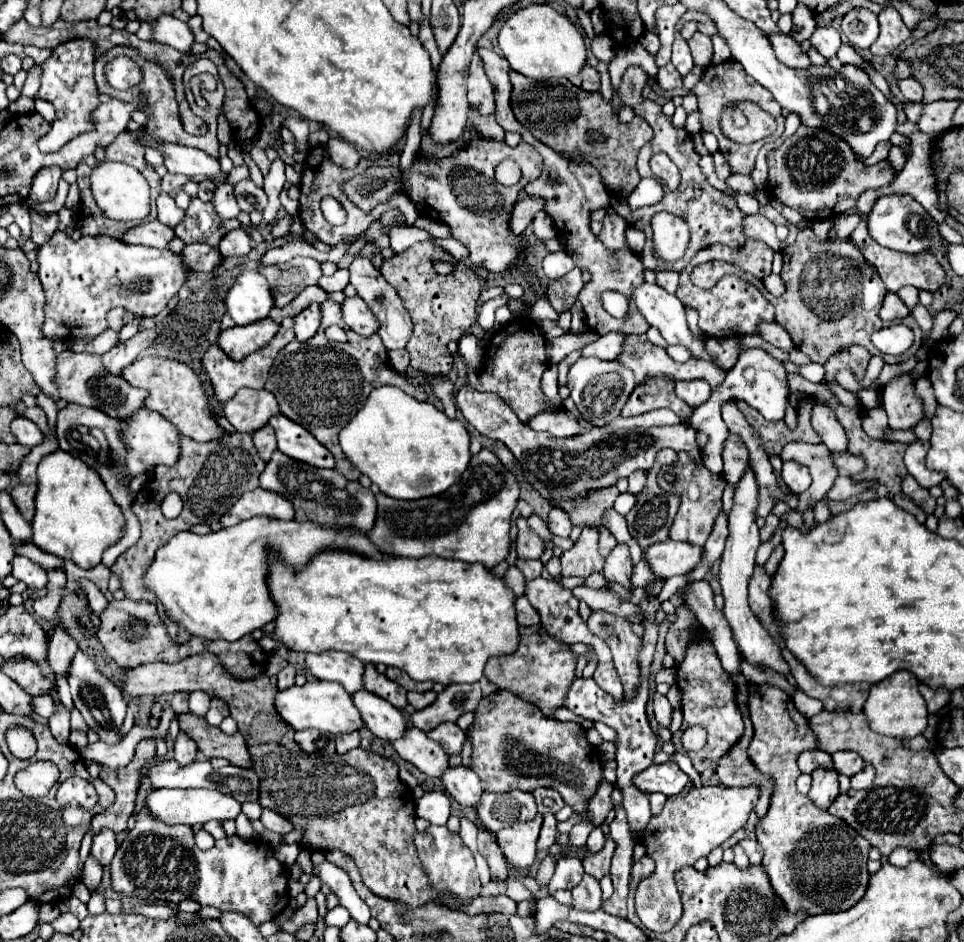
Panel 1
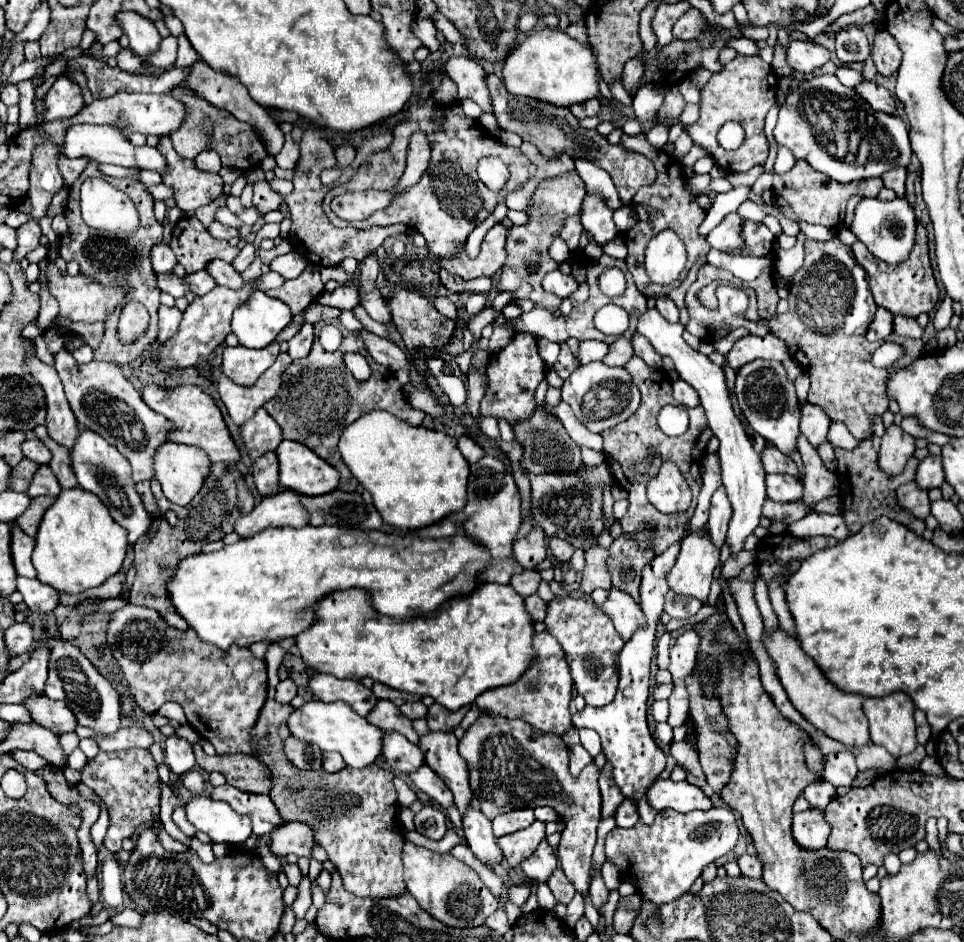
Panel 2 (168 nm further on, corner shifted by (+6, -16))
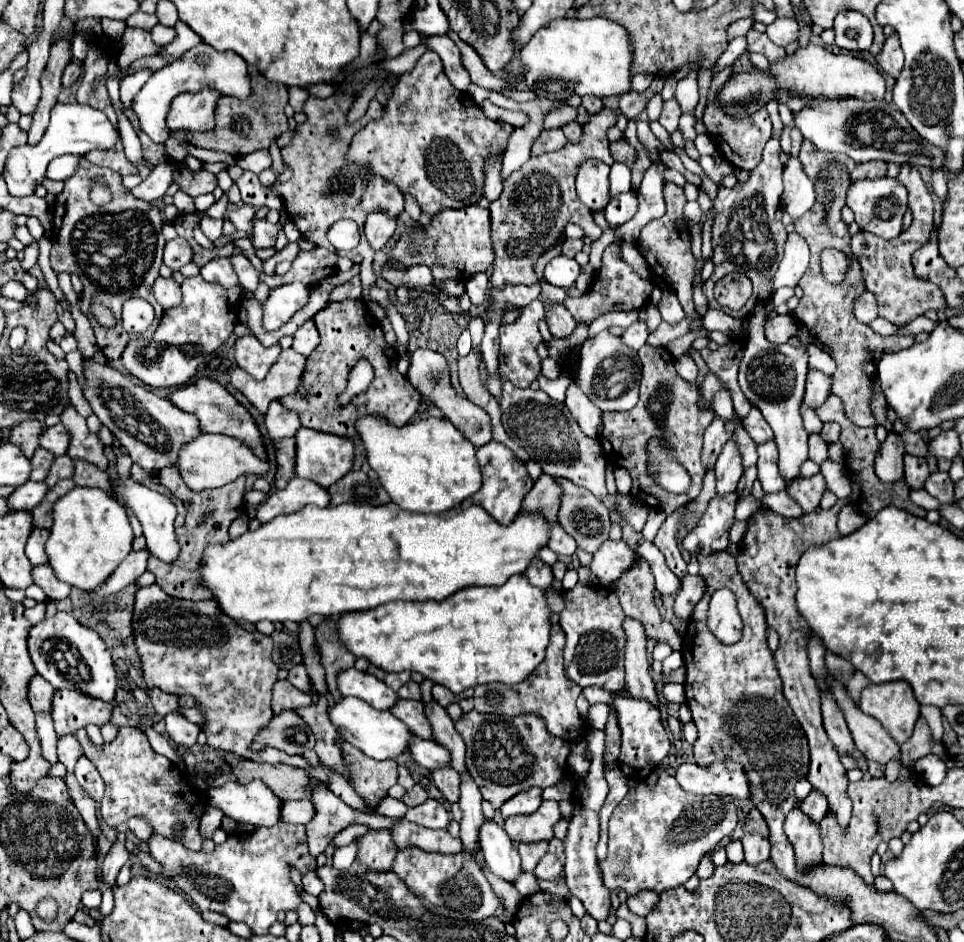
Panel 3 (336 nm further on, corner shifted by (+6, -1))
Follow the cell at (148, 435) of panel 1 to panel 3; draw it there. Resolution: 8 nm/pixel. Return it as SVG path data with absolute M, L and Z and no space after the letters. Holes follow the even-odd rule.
M209 433L183 445L183 449L179 453L177 467L179 467L185 483L195 491L223 487L225 483L235 481L241 475L265 475L269 471L267 461L261 461L259 457L255 457L253 449L243 445L243 441L237 441L233 437L225 437L225 435L209 435Z

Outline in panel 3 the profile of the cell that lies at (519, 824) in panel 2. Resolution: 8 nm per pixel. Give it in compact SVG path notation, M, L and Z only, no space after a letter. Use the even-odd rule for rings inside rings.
M531 787L531 789L525 789L521 793L517 793L515 797L511 797L509 801L503 803L503 807L499 809L503 819L511 817L511 815L519 815L519 813L535 813L541 805L541 793L543 789L537 789L537 787Z

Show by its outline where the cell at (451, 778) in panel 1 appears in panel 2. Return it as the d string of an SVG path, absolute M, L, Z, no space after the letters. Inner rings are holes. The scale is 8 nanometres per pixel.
M467 808L461 814L463 834L467 838L469 848L483 864L493 864L501 860L501 848L497 846L497 838L491 832L491 822L477 808Z

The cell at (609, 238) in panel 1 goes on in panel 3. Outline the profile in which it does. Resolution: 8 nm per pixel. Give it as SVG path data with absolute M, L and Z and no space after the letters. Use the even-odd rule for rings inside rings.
M583 161L577 173L577 195L591 211L605 209L609 203L609 165Z

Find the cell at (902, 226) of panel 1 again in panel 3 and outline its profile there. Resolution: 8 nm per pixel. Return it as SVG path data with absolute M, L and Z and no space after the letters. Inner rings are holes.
M865 179L849 185L847 191L847 207L855 213L855 221L863 231L869 231L881 239L895 239L901 233L903 215L907 211L907 189L897 179Z

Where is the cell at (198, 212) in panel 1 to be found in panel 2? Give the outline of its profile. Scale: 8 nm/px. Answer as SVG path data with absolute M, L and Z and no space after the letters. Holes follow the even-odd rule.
M185 216L177 224L171 248L187 272L203 270L205 264L215 258L231 262L239 254L239 248L231 246L227 240L217 240L209 236L197 216Z

